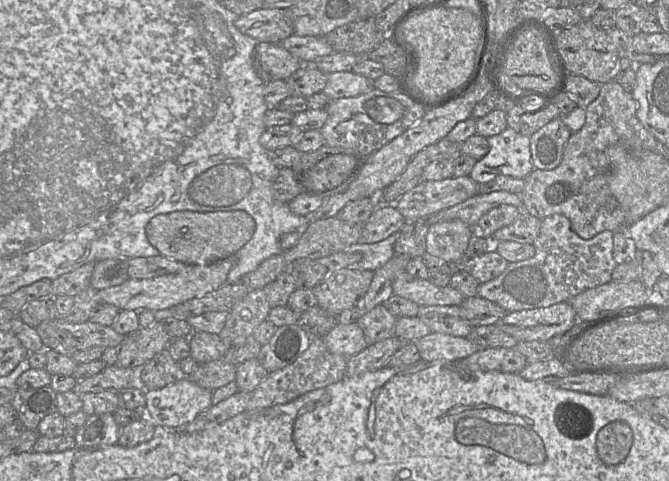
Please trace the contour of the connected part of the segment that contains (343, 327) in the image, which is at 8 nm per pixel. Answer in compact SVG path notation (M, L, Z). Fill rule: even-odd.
M357 323L337 324L323 339L332 353L346 358L354 356L368 346L363 330Z

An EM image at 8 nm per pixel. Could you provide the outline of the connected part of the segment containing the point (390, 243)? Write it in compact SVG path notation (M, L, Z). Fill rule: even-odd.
M395 233L387 239L373 244L357 242L352 247L352 253L361 252L362 260L357 265L348 268L377 271L393 257L397 238L398 233Z

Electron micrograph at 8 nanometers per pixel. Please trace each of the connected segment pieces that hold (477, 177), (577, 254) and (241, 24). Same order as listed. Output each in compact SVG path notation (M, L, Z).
M507 127L487 141L489 152L476 162L469 175L478 184L485 184L498 175L525 179L534 170L529 136Z
M553 214L541 220L540 232L533 246L535 255L529 259L509 263L507 268L495 279L480 283L478 296L501 306L507 313L524 309L548 307L582 293L587 289L612 281L612 272L618 265L613 257L614 232L606 230L591 239L577 235L570 220L562 214Z
M261 8L239 16L235 26L259 42L280 43L294 34L287 9Z

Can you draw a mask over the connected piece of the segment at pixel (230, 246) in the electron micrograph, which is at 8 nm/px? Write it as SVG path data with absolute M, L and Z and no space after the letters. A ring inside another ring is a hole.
M243 210L175 211L154 216L146 225L145 234L160 256L185 265L206 265L235 255L250 241L255 228L253 217Z

